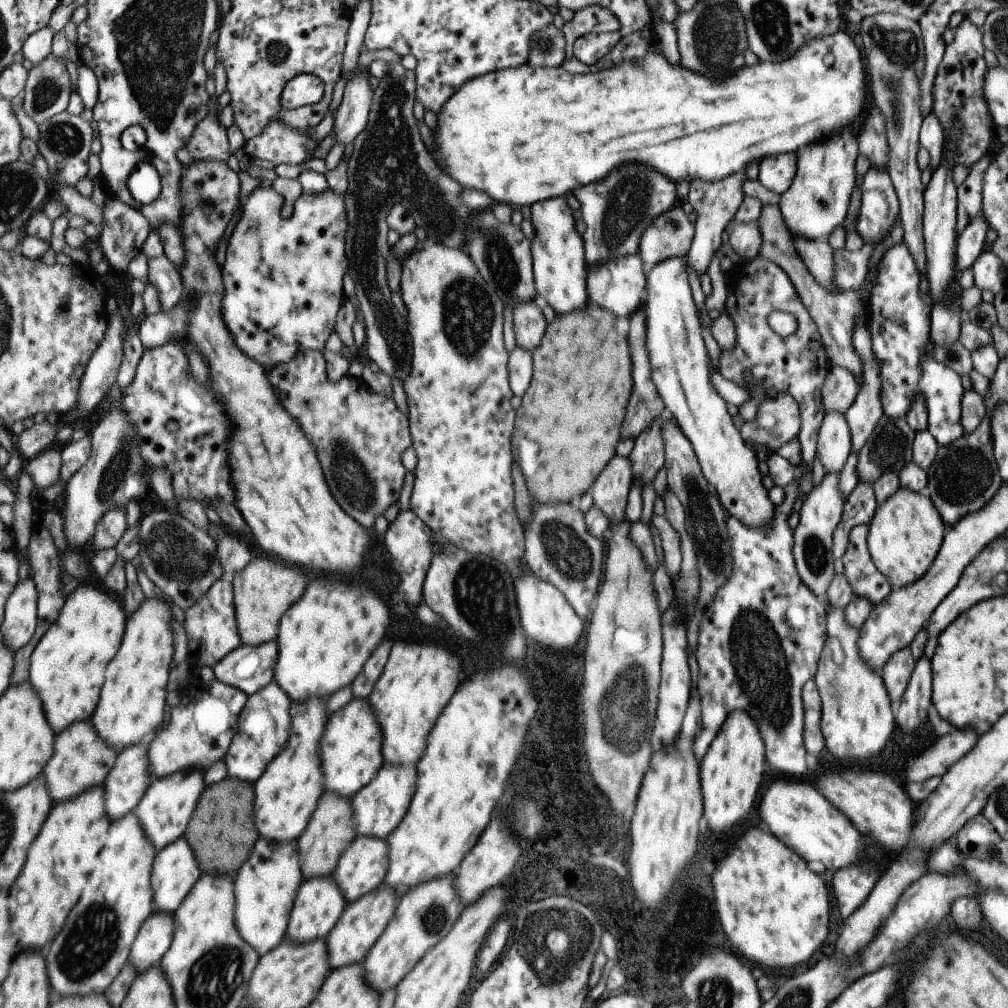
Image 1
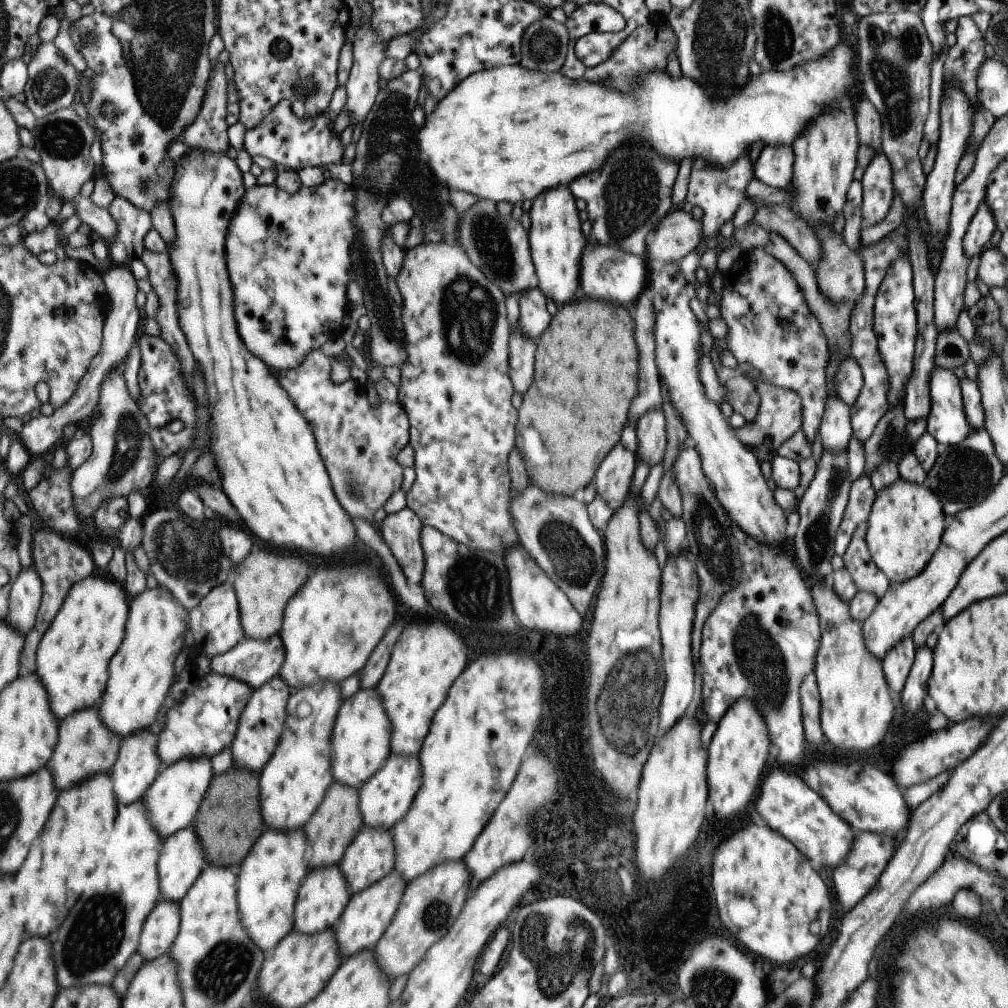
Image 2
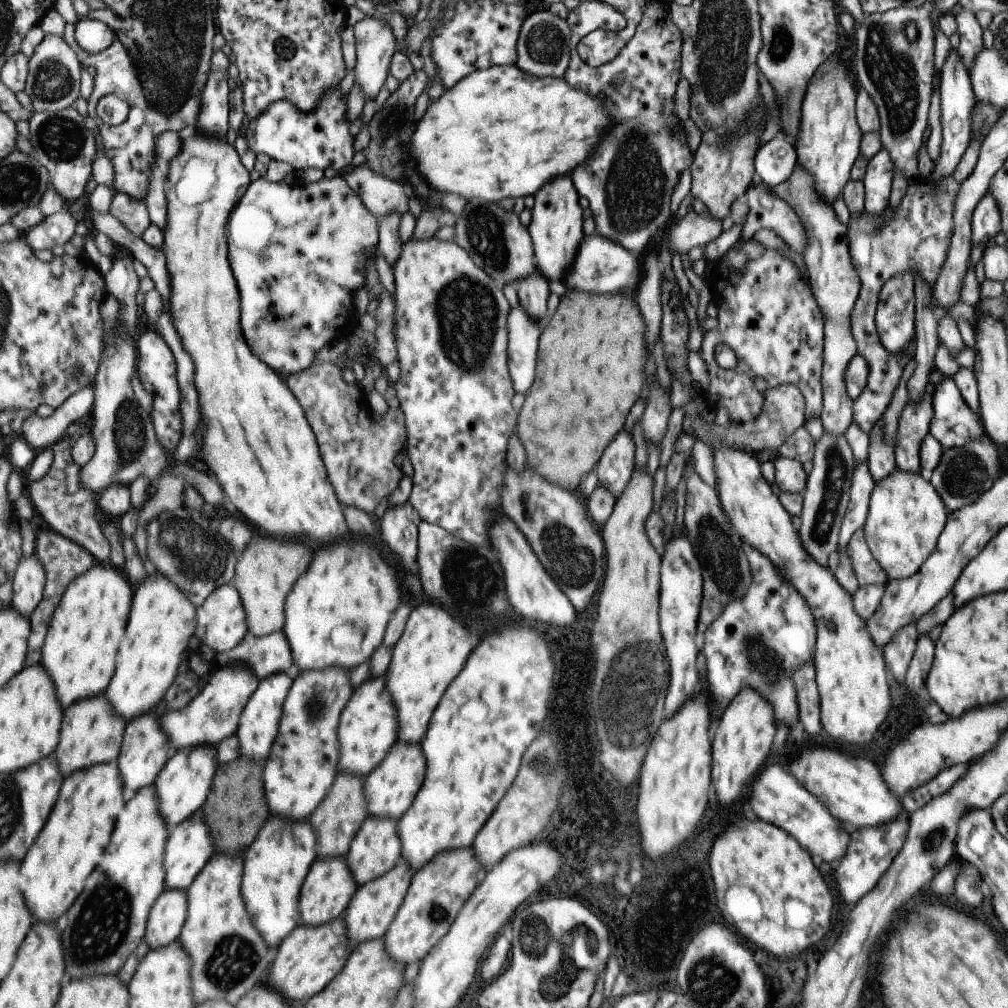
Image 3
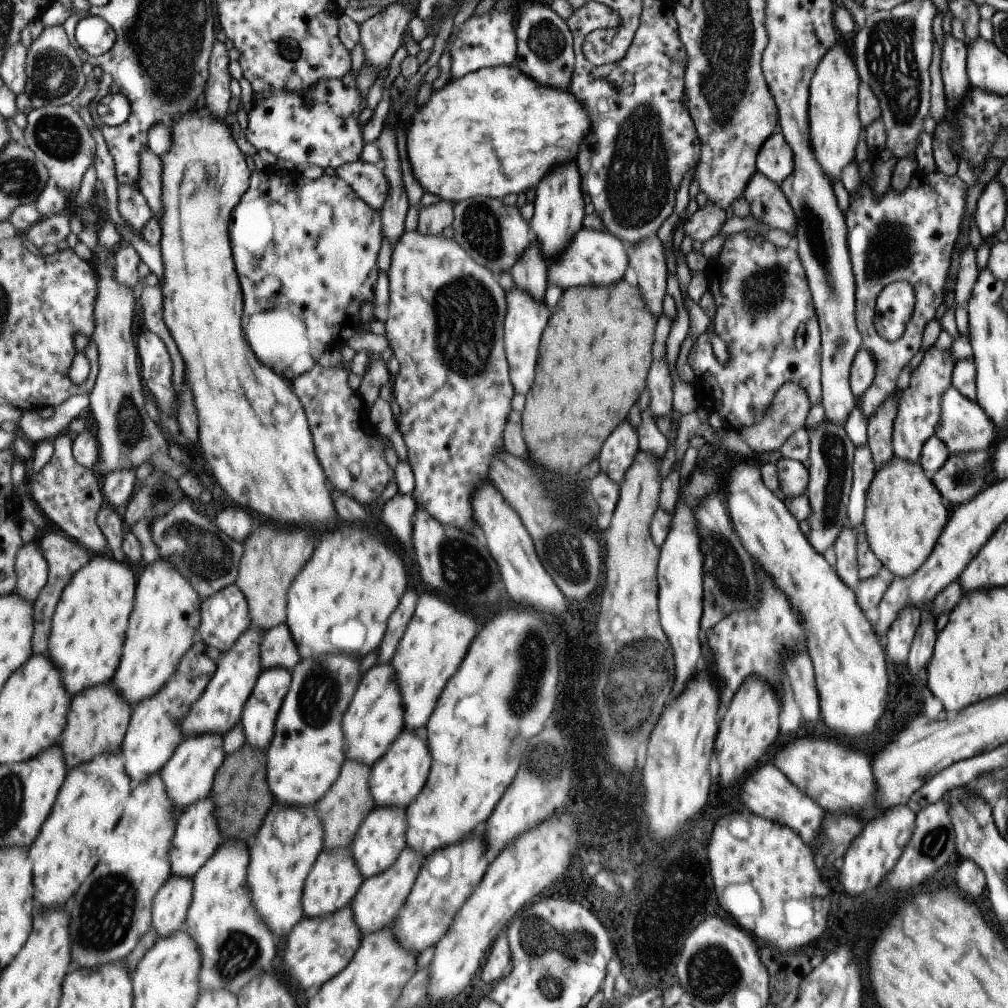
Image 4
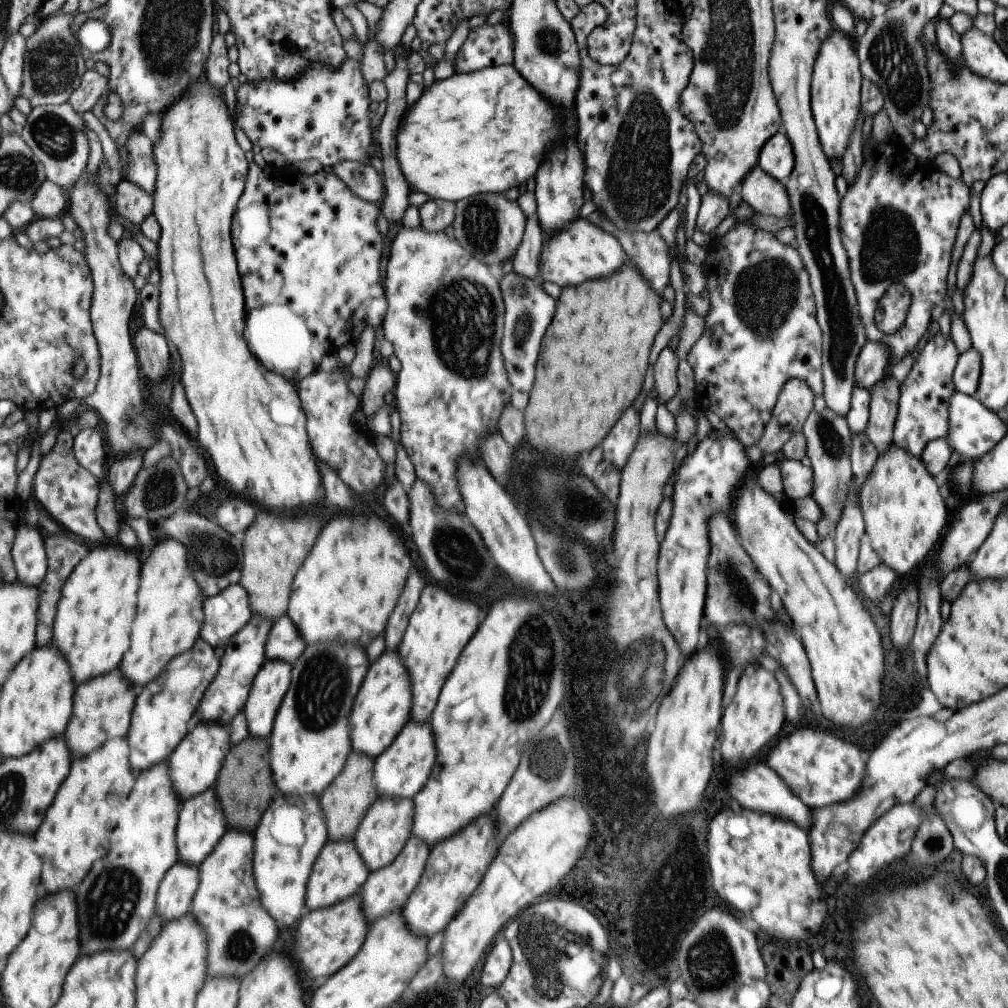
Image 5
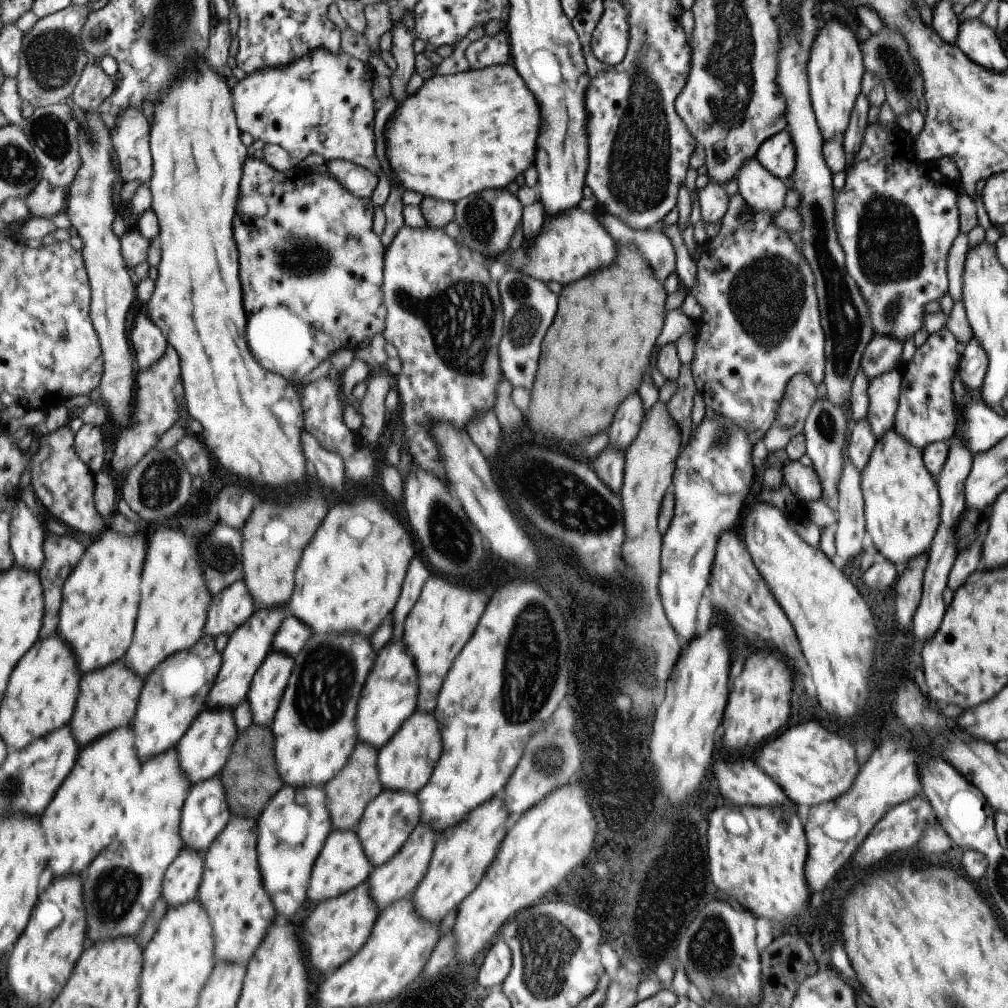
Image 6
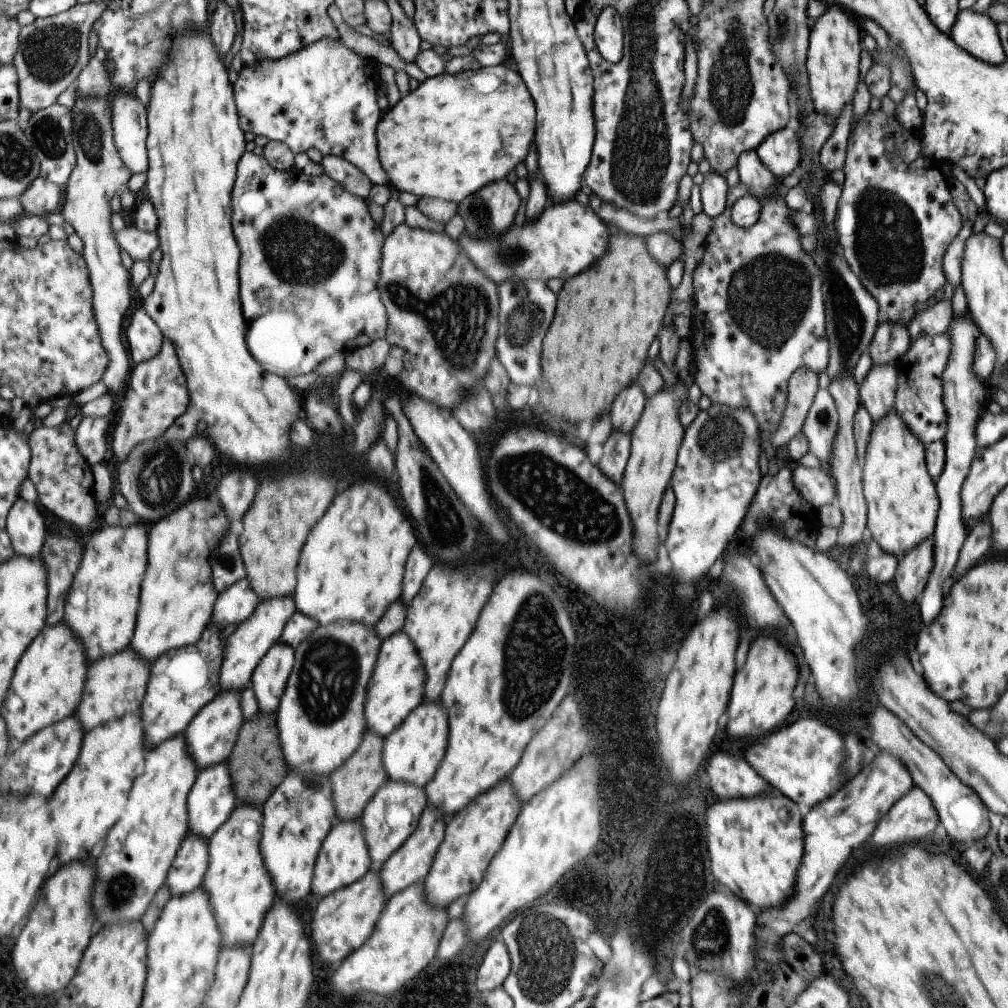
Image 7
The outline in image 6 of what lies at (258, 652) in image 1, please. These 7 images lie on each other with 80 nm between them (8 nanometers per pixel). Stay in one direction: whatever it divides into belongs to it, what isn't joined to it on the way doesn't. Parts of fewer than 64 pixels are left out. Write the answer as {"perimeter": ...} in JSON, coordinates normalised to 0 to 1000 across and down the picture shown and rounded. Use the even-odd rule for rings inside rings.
{"perimeter":[[[287,610],[277,624],[276,631],[273,632],[271,646],[281,646],[294,653],[311,630],[312,625],[309,622],[298,613]]]}

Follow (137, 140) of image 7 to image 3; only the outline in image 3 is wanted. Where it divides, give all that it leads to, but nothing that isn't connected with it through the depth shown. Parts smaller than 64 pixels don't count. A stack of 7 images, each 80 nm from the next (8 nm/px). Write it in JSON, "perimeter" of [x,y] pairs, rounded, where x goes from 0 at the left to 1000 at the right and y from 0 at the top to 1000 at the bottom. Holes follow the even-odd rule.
{"perimeter":[[[156,159],[153,168],[150,168],[149,185],[143,196],[151,220],[164,228],[166,224],[166,189],[165,189],[165,165]]]}

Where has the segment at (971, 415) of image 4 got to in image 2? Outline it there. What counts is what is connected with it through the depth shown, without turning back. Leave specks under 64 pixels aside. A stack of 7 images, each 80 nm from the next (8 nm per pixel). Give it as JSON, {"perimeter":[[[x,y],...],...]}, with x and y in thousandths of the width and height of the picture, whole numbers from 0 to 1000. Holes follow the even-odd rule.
{"perimeter":[[[927,363],[922,374],[923,404],[919,429],[932,441],[946,441],[967,429],[958,416],[950,375],[943,368]]]}

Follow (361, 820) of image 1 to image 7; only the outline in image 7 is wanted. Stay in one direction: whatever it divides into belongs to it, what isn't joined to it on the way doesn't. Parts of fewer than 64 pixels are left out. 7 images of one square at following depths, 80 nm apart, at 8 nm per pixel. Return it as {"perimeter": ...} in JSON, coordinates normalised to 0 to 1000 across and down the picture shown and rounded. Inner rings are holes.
{"perimeter":[[[438,694],[420,695],[406,711],[383,732],[380,754],[388,775],[423,781],[434,768],[446,738],[446,710]]]}

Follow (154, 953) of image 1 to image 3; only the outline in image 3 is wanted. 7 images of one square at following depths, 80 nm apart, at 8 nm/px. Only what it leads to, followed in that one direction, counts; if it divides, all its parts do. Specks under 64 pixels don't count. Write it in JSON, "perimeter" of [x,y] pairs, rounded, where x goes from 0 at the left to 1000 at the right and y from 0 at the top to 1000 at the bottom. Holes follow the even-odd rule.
{"perimeter":[[[165,882],[153,901],[149,905],[147,924],[144,933],[149,937],[150,941],[157,941],[174,935],[179,931],[185,911],[187,908],[188,888],[186,882]]]}

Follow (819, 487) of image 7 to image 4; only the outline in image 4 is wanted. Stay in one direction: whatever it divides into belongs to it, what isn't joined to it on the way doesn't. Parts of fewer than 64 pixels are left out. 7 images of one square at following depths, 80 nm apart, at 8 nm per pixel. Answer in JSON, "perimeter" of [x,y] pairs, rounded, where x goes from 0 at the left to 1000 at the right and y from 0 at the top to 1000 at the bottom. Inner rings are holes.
{"perimeter":[[[773,455],[770,459],[772,484],[779,493],[790,493],[800,488],[802,466],[787,455]]]}

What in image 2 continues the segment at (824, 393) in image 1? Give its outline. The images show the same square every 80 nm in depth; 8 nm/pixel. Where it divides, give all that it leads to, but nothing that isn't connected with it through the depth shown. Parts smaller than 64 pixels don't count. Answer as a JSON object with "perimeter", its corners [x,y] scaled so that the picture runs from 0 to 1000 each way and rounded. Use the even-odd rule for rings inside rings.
{"perimeter":[[[842,353],[831,363],[827,375],[827,392],[844,403],[856,381],[855,369],[850,358]]]}

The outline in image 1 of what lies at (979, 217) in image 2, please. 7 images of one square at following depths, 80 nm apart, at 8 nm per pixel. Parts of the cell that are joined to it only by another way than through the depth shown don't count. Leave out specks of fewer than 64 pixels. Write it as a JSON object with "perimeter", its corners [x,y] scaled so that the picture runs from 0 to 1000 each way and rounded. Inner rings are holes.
{"perimeter":[[[973,214],[964,215],[948,236],[946,260],[951,270],[963,266],[964,260],[975,250],[980,222]]]}

